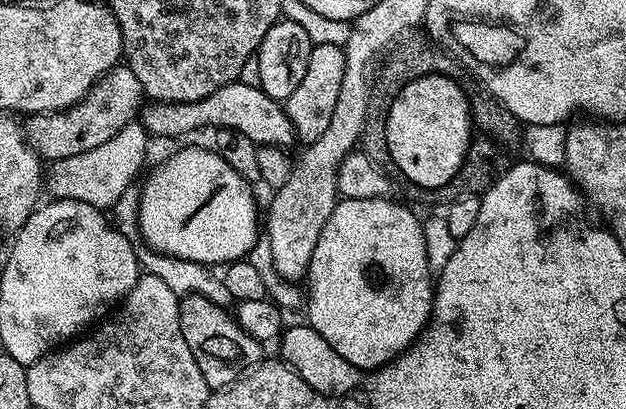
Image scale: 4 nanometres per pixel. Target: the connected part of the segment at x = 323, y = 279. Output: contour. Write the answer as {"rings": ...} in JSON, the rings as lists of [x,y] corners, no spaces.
{"rings":[[[388,196],[376,199],[341,197],[322,228],[306,275],[307,325],[316,330],[342,360],[361,372],[378,370],[393,362],[424,333],[432,317],[434,274],[427,264],[421,219],[391,200]]]}

